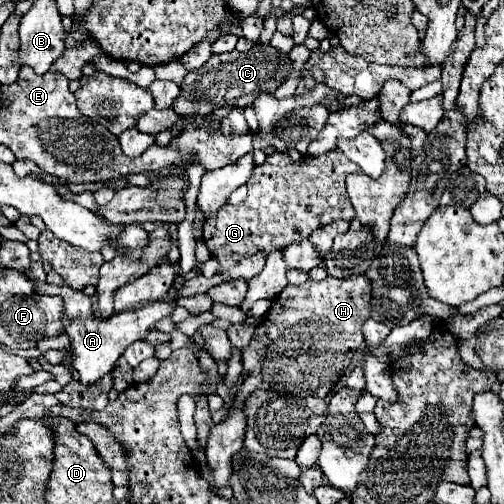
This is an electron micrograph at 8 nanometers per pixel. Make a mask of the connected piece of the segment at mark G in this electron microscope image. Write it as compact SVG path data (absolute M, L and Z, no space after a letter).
M337 148L327 152L327 156L317 156L317 158L303 156L297 162L291 160L283 152L275 152L275 154L267 156L267 160L261 166L255 166L255 172L251 174L251 178L247 182L247 186L249 186L247 200L241 204L223 206L221 210L215 212L215 216L211 216L207 220L207 224L211 228L203 228L205 246L209 248L211 256L219 260L219 274L223 274L227 280L237 280L237 278L251 280L253 276L257 276L263 270L267 254L273 248L285 248L295 240L303 240L317 226L327 224L331 220L353 218L355 212L353 212L351 202L345 192L345 176L349 172L359 172L359 170L361 168L357 164L353 164L351 160L347 160L347 156L343 156L343 152L339 152Z

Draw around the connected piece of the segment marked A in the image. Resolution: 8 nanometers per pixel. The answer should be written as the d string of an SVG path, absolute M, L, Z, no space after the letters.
M35 284L35 292L37 294L49 294L49 296L61 296L63 304L65 304L65 326L67 326L67 334L71 338L71 352L73 352L73 368L79 372L81 382L91 386L95 384L99 378L103 378L105 374L109 374L117 362L117 358L125 352L125 348L129 344L133 344L135 340L141 340L147 336L147 332L151 328L155 328L155 322L159 322L161 318L169 316L173 312L173 304L167 302L151 302L139 310L131 310L131 312L121 312L121 314L113 314L107 320L99 320L93 316L93 304L91 298L85 292L77 292L69 286L53 286L53 284L43 284L37 286Z

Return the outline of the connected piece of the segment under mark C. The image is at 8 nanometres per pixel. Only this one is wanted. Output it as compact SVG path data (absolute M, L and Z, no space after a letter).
M255 44L249 52L227 52L213 54L209 62L199 72L189 72L185 84L181 86L181 94L175 100L173 108L183 114L211 114L217 106L251 106L253 100L261 94L273 94L275 88L287 78L291 72L289 56L283 56L279 50L267 44Z

